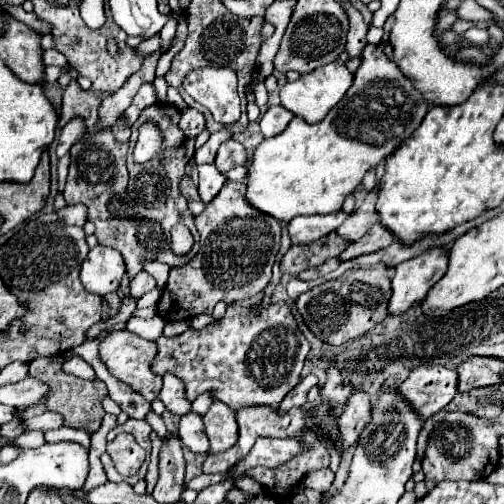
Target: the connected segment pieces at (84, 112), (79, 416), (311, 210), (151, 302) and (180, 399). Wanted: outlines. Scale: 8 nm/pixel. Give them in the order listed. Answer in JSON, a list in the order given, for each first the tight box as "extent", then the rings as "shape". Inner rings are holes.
[{"extent":[59,80,101,130],"shape":[[[71,80],[69,86],[63,88],[61,94],[61,122],[59,128],[63,128],[71,118],[83,118],[87,130],[91,130],[99,122],[99,106],[101,96],[91,90],[81,90],[77,80]]]},{"extent":[29,356,107,434],"shape":[[[53,356],[53,360],[33,360],[33,364],[29,364],[29,376],[41,380],[49,388],[47,396],[43,400],[39,400],[39,404],[43,404],[49,412],[61,414],[63,426],[85,430],[87,434],[97,432],[99,424],[105,416],[105,410],[101,406],[101,398],[107,396],[105,384],[101,384],[101,380],[89,382],[89,380],[81,380],[77,376],[69,376],[61,370],[61,364],[57,364],[57,360],[61,360],[61,356]]]},{"extent":[245,44,429,222],"shape":[[[367,44],[363,50],[363,62],[355,72],[353,86],[349,88],[345,100],[341,100],[317,124],[305,124],[301,118],[295,116],[281,134],[263,140],[257,146],[251,164],[247,164],[245,200],[255,210],[273,216],[279,222],[289,222],[295,216],[337,212],[343,206],[345,196],[353,192],[357,184],[363,180],[365,172],[375,168],[389,154],[393,154],[395,148],[419,128],[427,110],[429,104],[425,104],[425,100],[417,96],[413,84],[409,84],[409,80],[401,76],[401,70],[385,56],[383,48],[375,46],[371,52],[371,44]]]},{"extent":[136,286,162,309],"shape":[[[156,286],[154,290],[151,290],[150,292],[146,293],[145,295],[138,299],[136,306],[137,309],[155,306],[159,301],[161,294],[162,294],[161,288],[159,289],[159,287]]]},{"extent":[159,376,191,416],"shape":[[[173,376],[163,378],[163,388],[159,392],[159,400],[165,404],[165,408],[171,414],[179,414],[179,416],[183,416],[191,408],[191,404],[185,400],[181,382],[177,382],[177,378],[173,378]]]}]

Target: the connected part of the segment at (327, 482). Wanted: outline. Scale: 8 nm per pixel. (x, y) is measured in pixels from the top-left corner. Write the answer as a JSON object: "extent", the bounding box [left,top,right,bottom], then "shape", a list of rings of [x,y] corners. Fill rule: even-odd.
{"extent":[302,468,334,493],"shape":[[[327,468],[306,474],[302,480],[302,483],[305,488],[315,489],[324,493],[332,485],[334,478],[334,472]]]}

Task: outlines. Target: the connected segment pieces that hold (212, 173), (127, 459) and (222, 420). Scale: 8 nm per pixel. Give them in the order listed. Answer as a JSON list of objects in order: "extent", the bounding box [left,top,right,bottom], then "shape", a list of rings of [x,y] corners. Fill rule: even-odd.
[{"extent":[197,164,225,204],"shape":[[[201,164],[199,166],[197,190],[199,190],[199,198],[203,204],[209,204],[219,194],[223,184],[225,184],[225,178],[213,164]]]},{"extent":[106,433,145,478],"shape":[[[123,433],[114,441],[107,443],[106,452],[123,478],[137,474],[145,460],[145,452],[141,450],[141,446],[137,446],[137,442],[130,434]]]},{"extent":[203,400,237,454],"shape":[[[215,400],[211,408],[203,414],[203,424],[205,424],[205,434],[209,436],[209,454],[217,454],[235,446],[237,420],[235,420],[235,412],[227,404]]]}]

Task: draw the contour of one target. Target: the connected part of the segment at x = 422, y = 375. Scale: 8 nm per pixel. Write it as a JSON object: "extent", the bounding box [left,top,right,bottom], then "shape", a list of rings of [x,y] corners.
{"extent":[397,366,457,420],"shape":[[[445,366],[415,368],[409,378],[397,388],[421,420],[443,410],[457,394],[457,372]]]}

